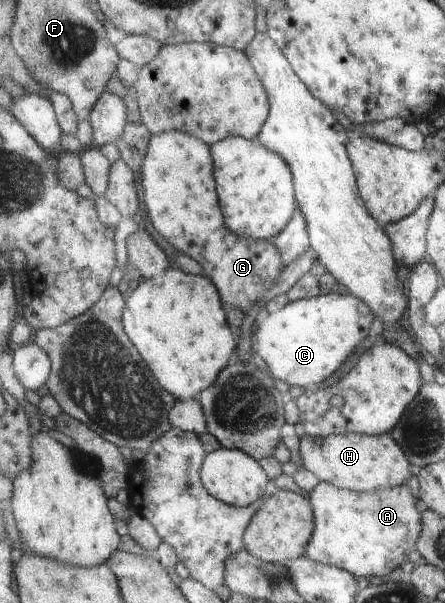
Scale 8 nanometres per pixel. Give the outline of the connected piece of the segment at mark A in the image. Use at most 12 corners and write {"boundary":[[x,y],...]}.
{"boundary":[[320,482],[306,556],[386,579],[418,550],[409,485]]}

